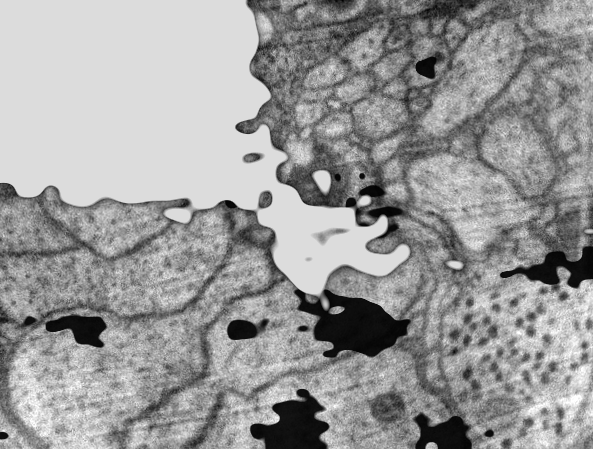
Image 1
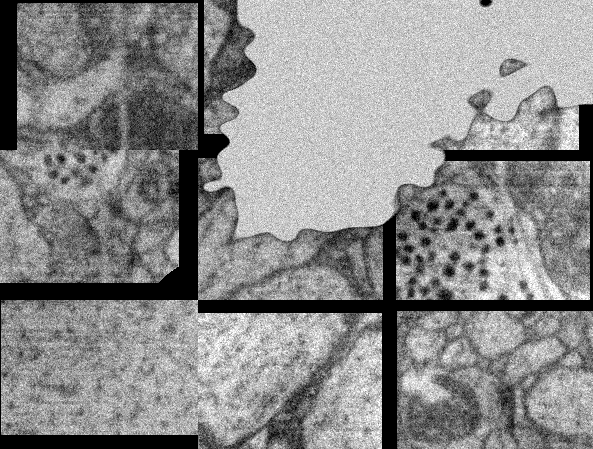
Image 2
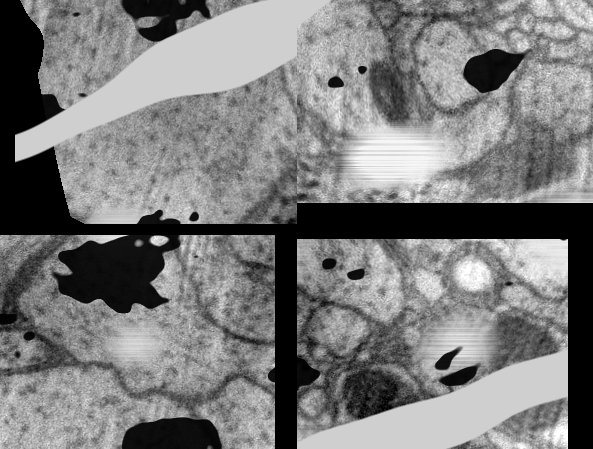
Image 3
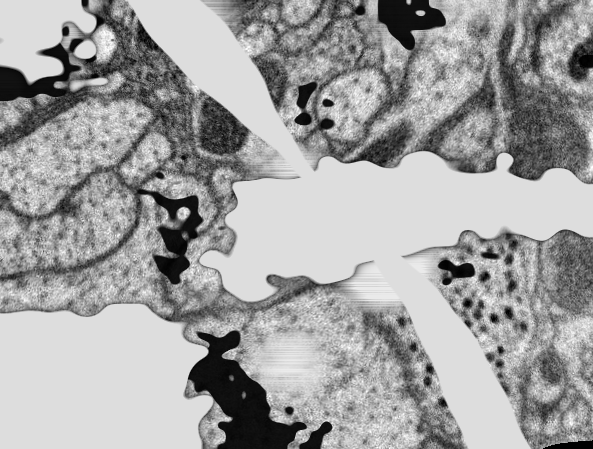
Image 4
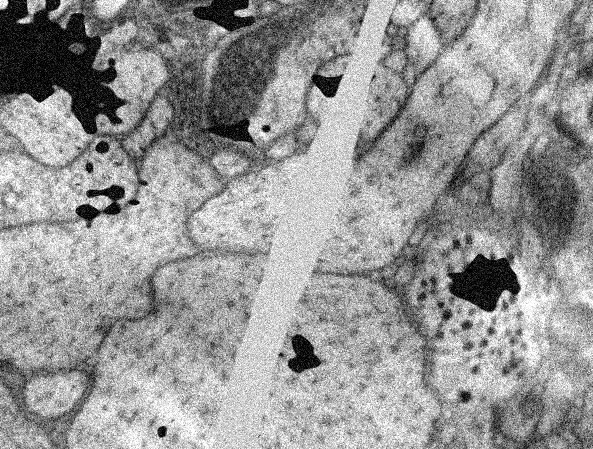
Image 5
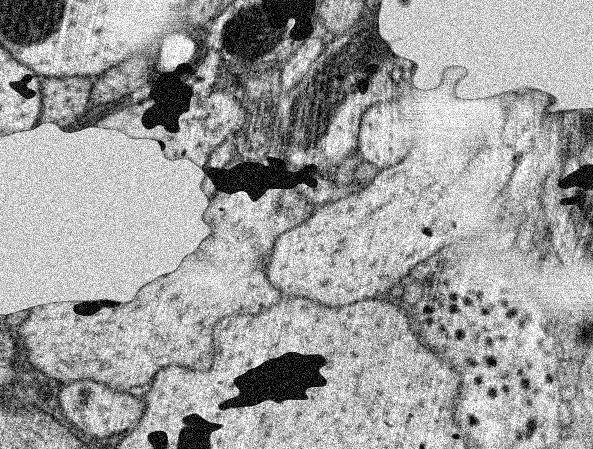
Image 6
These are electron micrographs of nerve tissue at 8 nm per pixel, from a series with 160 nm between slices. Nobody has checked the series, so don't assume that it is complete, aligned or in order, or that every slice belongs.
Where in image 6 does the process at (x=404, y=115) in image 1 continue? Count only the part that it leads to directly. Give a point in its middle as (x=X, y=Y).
(x=340, y=9)

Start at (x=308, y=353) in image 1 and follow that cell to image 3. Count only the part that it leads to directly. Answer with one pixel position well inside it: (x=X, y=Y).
(x=321, y=34)

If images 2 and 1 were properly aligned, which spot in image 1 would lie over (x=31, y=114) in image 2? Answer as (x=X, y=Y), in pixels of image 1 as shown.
(x=490, y=207)

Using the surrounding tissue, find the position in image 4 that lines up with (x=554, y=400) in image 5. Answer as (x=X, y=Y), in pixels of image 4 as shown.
(x=568, y=357)

